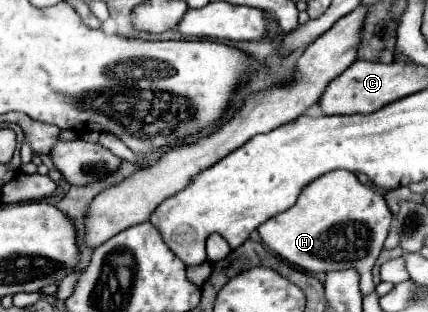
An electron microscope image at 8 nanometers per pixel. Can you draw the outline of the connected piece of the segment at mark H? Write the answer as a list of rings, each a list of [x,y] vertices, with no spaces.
[[[330,171],[320,175],[318,179],[314,179],[312,183],[308,183],[298,201],[284,213],[278,213],[274,217],[270,217],[266,223],[262,223],[258,227],[258,233],[262,237],[262,243],[276,253],[280,259],[288,261],[290,265],[300,267],[302,271],[308,273],[330,273],[330,271],[338,271],[338,269],[356,269],[360,273],[360,291],[362,295],[368,295],[374,291],[374,283],[372,283],[372,267],[374,261],[378,259],[380,251],[382,251],[382,243],[388,235],[390,229],[390,221],[392,221],[392,213],[386,207],[386,201],[380,193],[376,193],[374,189],[370,189],[368,185],[362,185],[354,173],[350,171]]]

